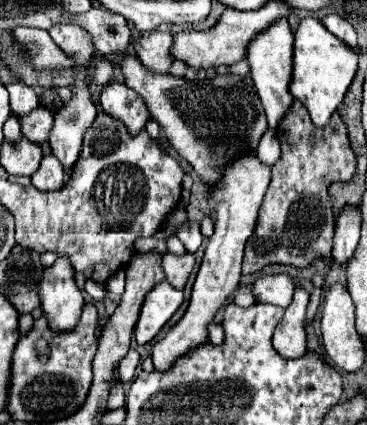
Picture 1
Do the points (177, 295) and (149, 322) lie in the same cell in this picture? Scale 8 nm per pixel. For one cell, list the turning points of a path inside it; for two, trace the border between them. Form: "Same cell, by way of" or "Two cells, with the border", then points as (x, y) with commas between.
Same cell, by way of (160, 316)

